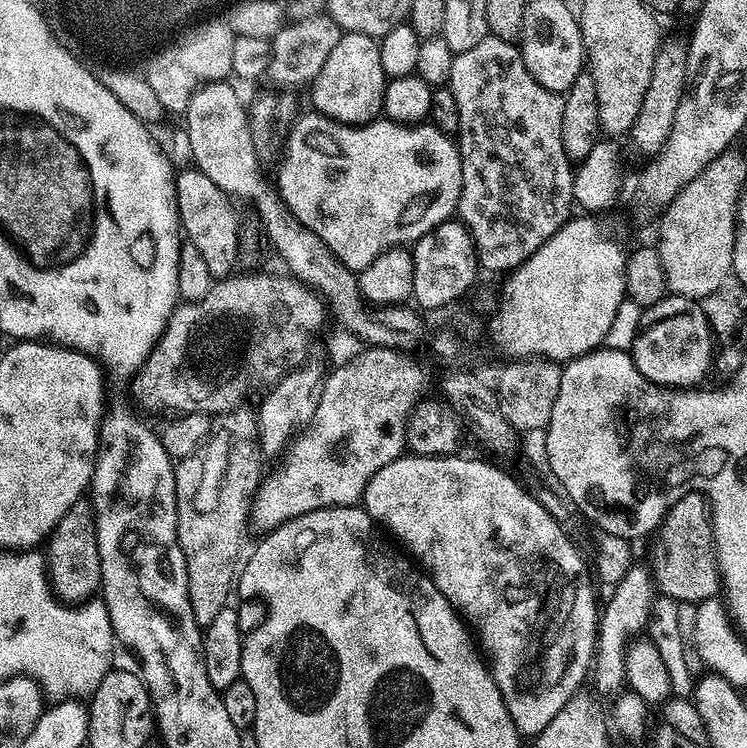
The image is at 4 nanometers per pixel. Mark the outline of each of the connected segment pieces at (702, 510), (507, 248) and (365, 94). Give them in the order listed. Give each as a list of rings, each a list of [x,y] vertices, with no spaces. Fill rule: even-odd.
[[[687,492],[673,508],[668,509],[658,528],[656,553],[650,571],[654,583],[675,602],[699,606],[721,591],[720,563],[716,561],[716,543],[712,533],[712,510],[703,492]]]
[[[491,34],[482,38],[482,42],[477,42],[471,50],[462,50],[455,53],[454,66],[450,66],[450,78],[447,87],[452,90],[454,99],[458,104],[458,122],[460,123],[458,147],[460,150],[460,165],[462,166],[462,186],[460,187],[460,197],[456,203],[455,215],[474,242],[477,265],[483,271],[485,268],[488,272],[507,274],[522,262],[526,262],[526,258],[530,258],[530,254],[534,254],[534,250],[538,250],[538,246],[542,246],[542,242],[550,239],[573,215],[572,173],[574,164],[573,161],[569,160],[566,150],[562,150],[562,106],[564,105],[564,98],[561,93],[546,90],[546,86],[534,82],[534,74],[530,74],[530,70],[526,70],[526,62],[516,44],[506,42],[502,38]]]
[[[344,32],[338,46],[331,51],[322,70],[310,85],[311,107],[343,124],[369,124],[384,111],[384,85],[382,54],[377,37]]]

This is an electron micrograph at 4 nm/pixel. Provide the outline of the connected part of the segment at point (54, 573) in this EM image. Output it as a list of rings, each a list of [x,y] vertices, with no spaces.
[[[82,498],[66,510],[46,544],[48,577],[53,591],[64,602],[82,602],[97,595],[100,588],[100,555],[96,537],[96,510],[91,499]]]

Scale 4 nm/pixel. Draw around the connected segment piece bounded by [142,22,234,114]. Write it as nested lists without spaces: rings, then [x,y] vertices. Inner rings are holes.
[[[227,23],[204,24],[149,58],[148,69],[143,69],[142,75],[148,80],[150,90],[154,90],[154,98],[158,98],[165,113],[184,114],[193,92],[200,85],[227,81],[232,76],[233,39],[234,33]]]

